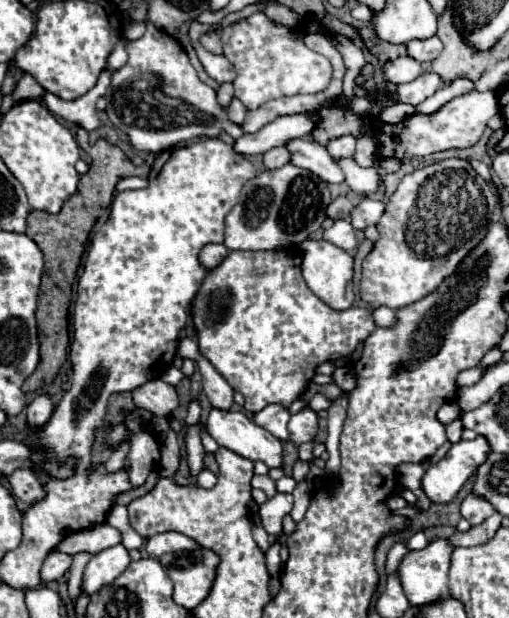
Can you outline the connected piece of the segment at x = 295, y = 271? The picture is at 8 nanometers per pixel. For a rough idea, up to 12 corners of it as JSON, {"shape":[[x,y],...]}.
{"shape":[[294,248],[230,252],[192,302],[200,354],[252,414],[376,328]]}

